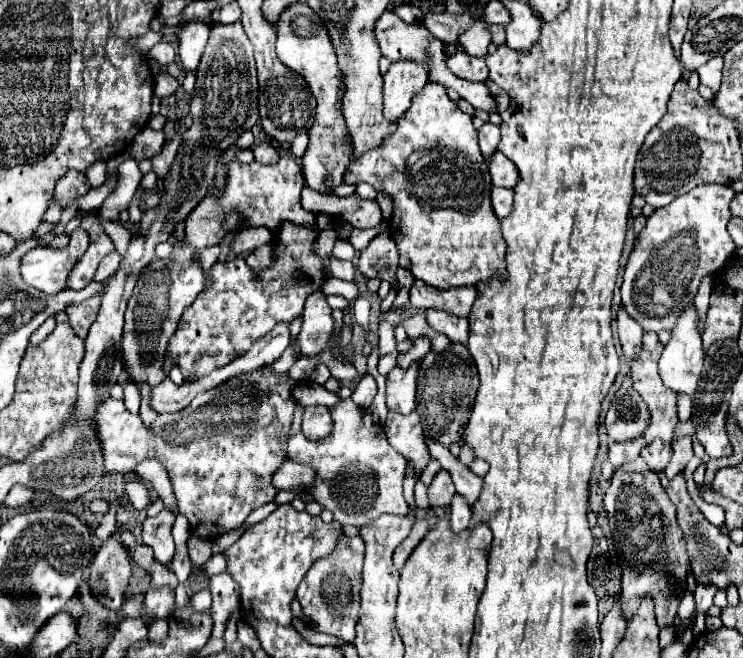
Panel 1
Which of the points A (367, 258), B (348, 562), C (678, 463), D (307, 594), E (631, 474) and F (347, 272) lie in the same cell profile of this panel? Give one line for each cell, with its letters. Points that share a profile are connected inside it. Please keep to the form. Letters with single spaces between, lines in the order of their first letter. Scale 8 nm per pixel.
A
B D
C
E
F

